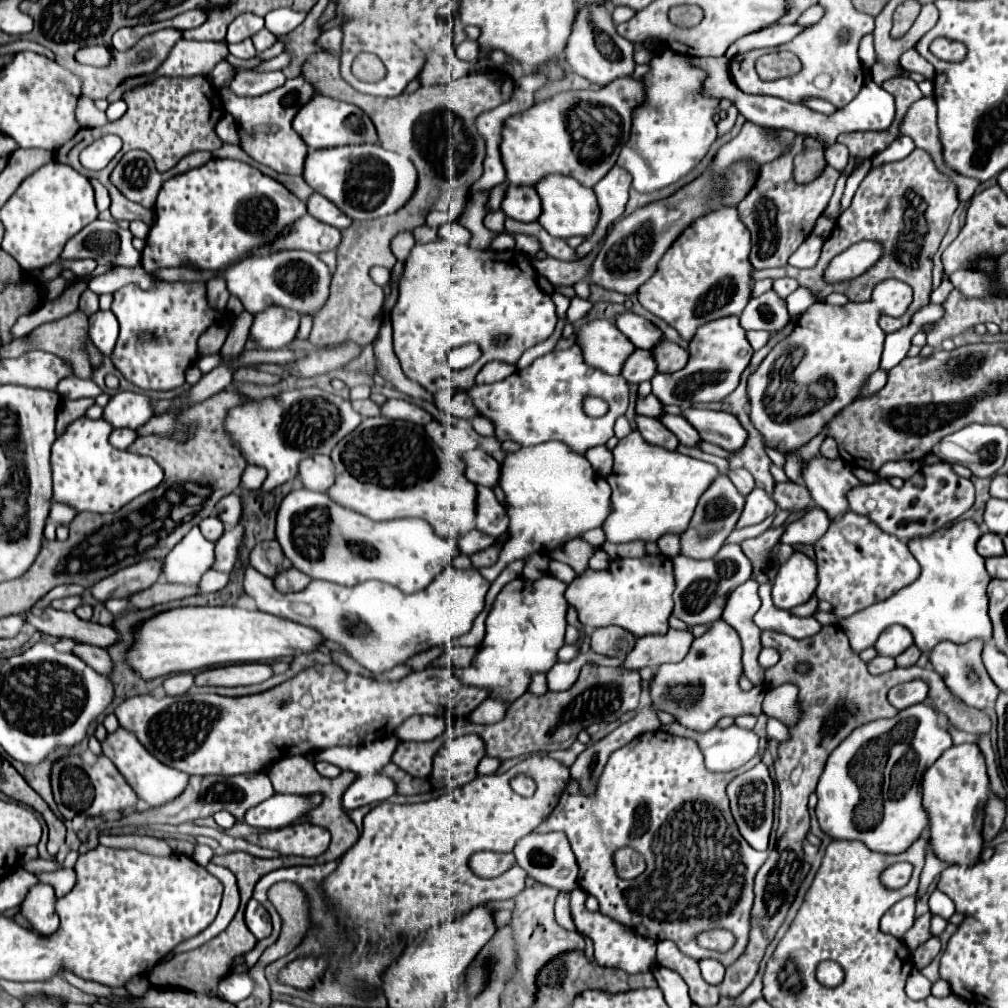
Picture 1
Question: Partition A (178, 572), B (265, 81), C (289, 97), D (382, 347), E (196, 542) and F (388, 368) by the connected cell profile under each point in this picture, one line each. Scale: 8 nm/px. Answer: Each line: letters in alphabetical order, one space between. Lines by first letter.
A E
B
C
D F

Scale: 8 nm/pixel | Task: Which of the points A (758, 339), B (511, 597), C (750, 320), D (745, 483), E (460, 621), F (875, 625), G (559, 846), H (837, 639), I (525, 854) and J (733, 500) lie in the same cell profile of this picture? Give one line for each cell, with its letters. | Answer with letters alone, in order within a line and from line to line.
A
B
C
D
E
F
G I
H
J

